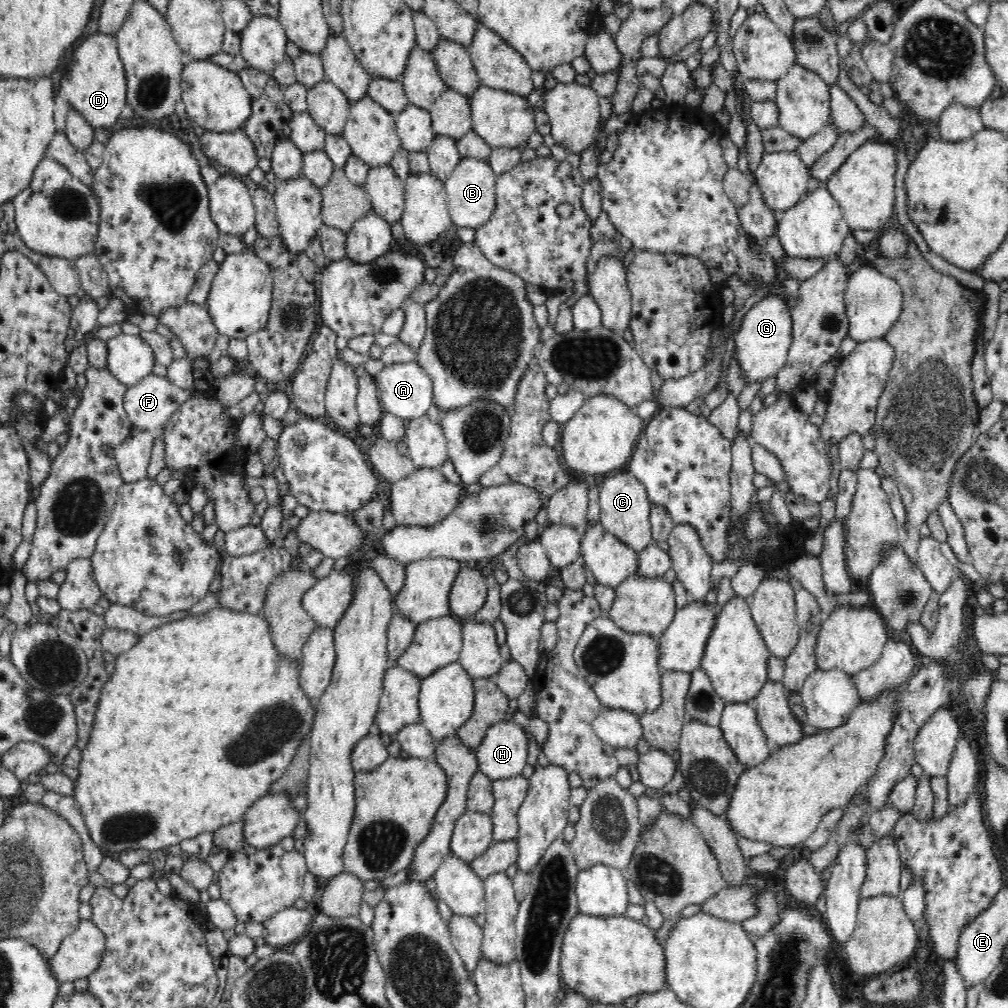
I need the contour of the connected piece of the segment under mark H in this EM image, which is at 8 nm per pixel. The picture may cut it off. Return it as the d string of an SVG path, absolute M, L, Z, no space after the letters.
M502 719L492 725L484 734L480 746L475 749L478 770L493 781L498 779L510 778L520 775L522 768L526 766L528 758L528 737L526 731L522 729L520 723L516 721Z

